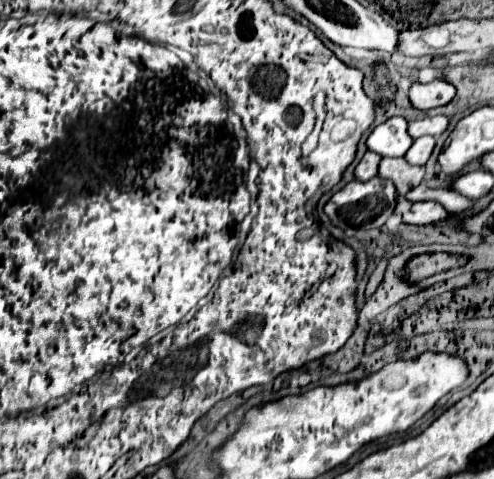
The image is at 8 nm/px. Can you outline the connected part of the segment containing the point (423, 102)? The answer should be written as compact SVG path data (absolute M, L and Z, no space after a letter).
M433 80L427 84L413 82L409 88L409 100L419 110L431 110L449 104L455 96L455 86L445 80Z

